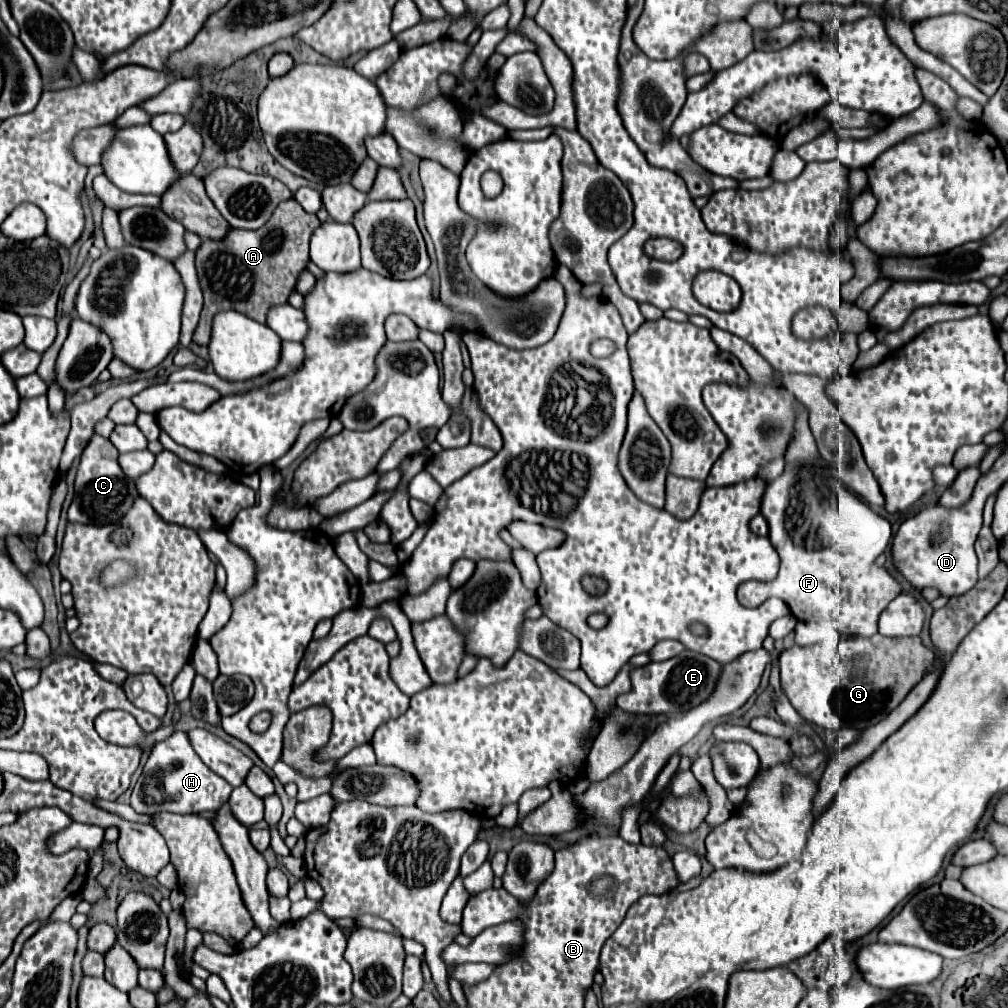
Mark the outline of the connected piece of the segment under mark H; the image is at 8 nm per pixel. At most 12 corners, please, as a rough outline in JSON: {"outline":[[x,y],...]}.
{"outline":[[186,731],[156,743],[134,785],[138,813],[218,811],[232,787]]}

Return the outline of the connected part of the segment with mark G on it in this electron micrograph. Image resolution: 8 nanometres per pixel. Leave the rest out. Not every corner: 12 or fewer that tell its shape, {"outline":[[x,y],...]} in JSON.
{"outline":[[920,637],[782,651],[784,691],[824,729],[868,727],[932,667]]}

